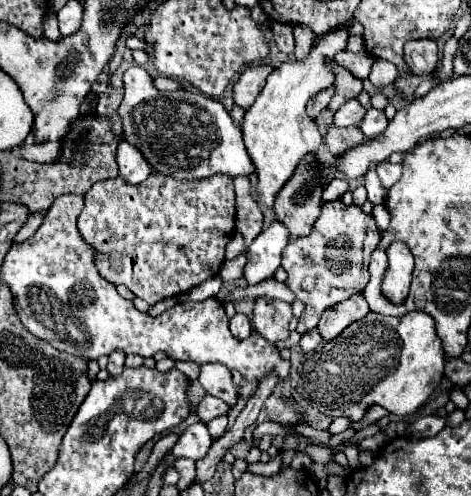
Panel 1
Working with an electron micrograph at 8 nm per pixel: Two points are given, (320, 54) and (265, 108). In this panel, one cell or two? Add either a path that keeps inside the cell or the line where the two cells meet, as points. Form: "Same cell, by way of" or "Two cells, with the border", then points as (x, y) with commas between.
Same cell, by way of (300, 90)

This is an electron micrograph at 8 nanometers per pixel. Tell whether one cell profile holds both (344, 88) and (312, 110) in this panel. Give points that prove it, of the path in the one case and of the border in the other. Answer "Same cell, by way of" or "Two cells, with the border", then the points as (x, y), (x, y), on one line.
Two cells, with the border (328, 108), (329, 103), (331, 102), (331, 99), (333, 98), (335, 92), (334, 86)

